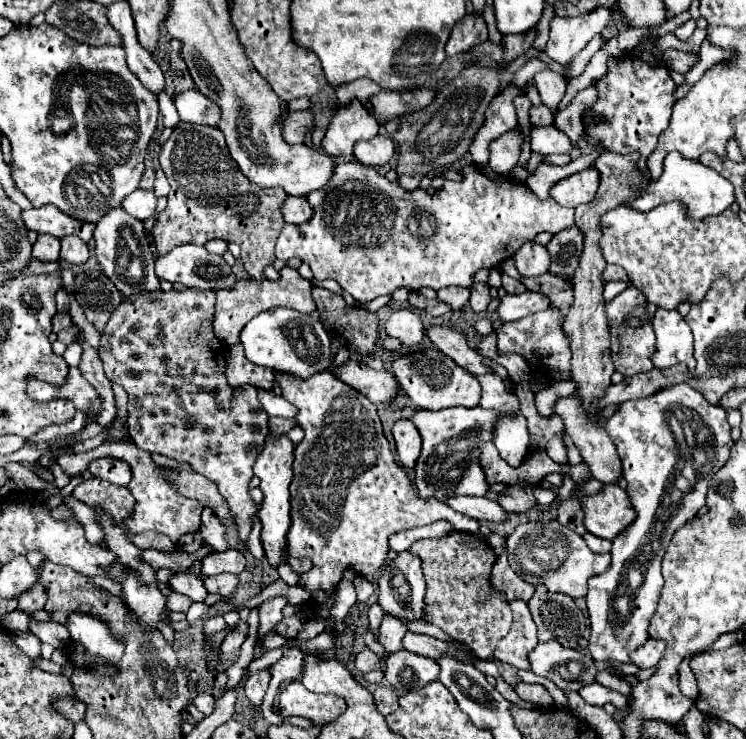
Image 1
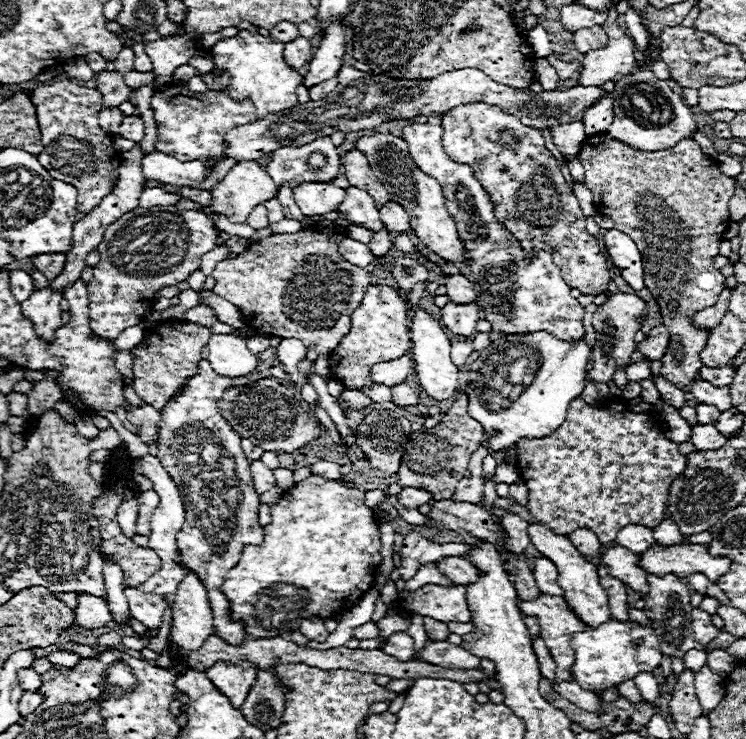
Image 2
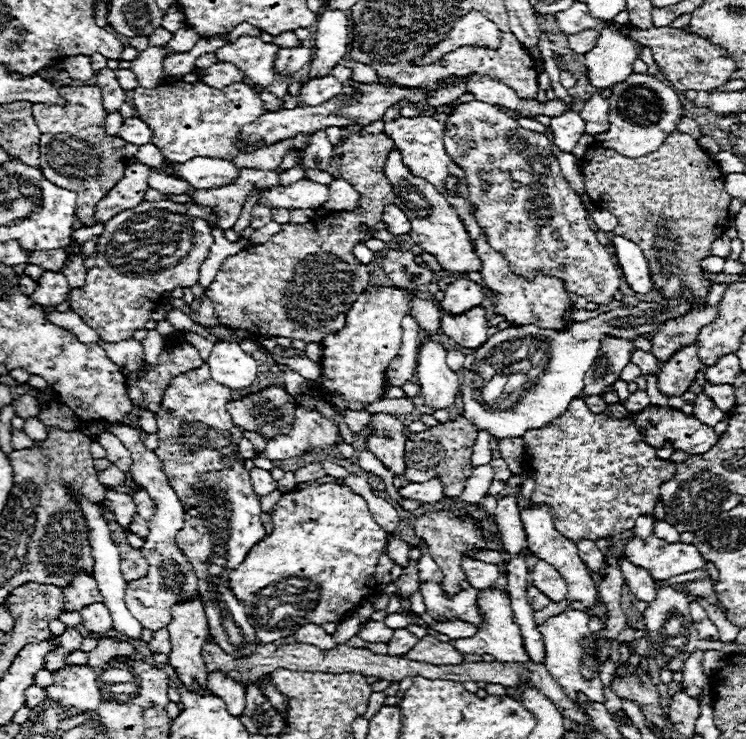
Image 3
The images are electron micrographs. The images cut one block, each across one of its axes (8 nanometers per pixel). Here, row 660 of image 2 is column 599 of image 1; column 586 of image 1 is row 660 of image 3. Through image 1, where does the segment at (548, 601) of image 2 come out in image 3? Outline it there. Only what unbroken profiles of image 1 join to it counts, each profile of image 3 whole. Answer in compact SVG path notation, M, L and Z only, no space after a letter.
M566 608L564 612L548 618L544 624L538 626L538 632L544 638L544 648L546 648L546 662L544 666L548 668L548 672L552 674L552 678L564 688L564 692L568 692L568 696L572 696L572 700L576 700L576 692L584 692L592 702L606 702L604 698L604 686L600 682L600 678L596 676L596 680L584 680L580 674L580 660L582 660L582 650L578 646L578 640L584 636L592 636L592 630L588 626L588 614L580 612L580 610L572 610Z

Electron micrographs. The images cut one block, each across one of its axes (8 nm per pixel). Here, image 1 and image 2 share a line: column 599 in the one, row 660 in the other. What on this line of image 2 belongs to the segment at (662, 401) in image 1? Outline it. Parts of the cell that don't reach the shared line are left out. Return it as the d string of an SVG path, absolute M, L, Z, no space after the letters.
M618 620L604 622L598 628L580 632L572 636L572 646L576 650L576 660L572 666L574 680L586 690L606 690L610 686L618 686L624 678L634 678L638 672L652 672L658 668L662 654L660 654L660 640L654 634L652 626L640 626L636 622L624 624Z

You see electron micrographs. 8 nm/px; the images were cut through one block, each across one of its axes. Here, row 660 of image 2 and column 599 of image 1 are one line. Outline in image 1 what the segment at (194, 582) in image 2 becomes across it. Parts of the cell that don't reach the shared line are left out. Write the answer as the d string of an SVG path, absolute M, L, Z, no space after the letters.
M586 168L582 172L576 172L560 182L556 182L550 188L550 198L554 198L560 206L576 208L580 204L592 202L594 194L598 190L600 174L596 168Z

